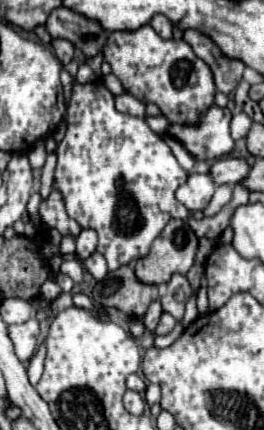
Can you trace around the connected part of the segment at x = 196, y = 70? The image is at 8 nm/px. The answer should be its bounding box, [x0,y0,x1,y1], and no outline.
[103,25,215,123]

